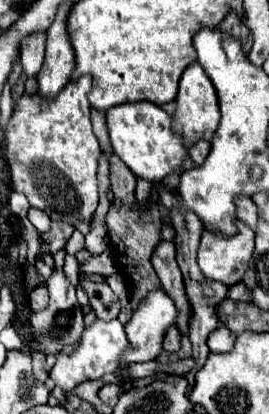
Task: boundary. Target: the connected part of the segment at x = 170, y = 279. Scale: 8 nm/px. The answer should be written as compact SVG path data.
M162 241L152 255L152 265L162 281L162 289L166 295L172 297L176 309L178 309L178 331L182 335L188 335L188 321L190 321L190 303L184 293L184 283L182 283L182 273L176 265L174 259L174 243L172 241Z

